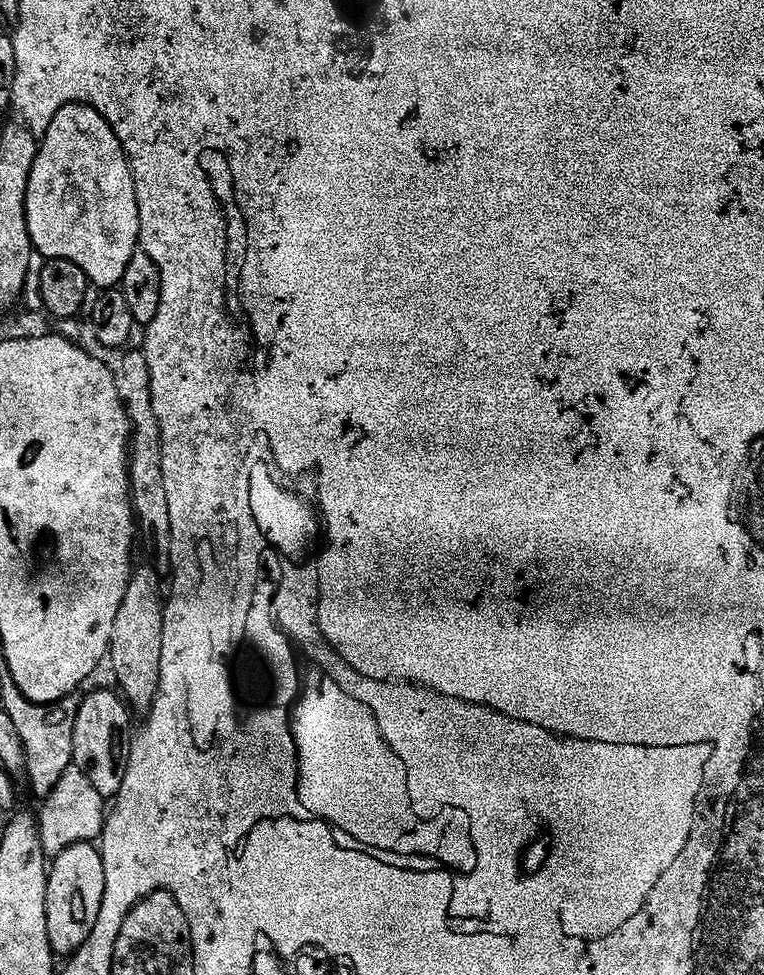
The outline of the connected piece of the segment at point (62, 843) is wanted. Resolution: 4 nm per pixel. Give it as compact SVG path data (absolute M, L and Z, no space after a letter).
M71 767L62 774L62 782L43 801L44 809L38 812L40 825L40 845L44 847L45 857L55 858L75 844L91 844L99 841L104 834L106 819L106 800L90 786L90 778L82 774L78 767Z

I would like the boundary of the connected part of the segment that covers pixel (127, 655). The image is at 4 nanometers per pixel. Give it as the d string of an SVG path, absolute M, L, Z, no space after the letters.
M137 567L128 580L126 598L122 598L122 606L118 610L118 618L114 622L114 634L110 649L112 672L120 683L119 691L123 699L140 714L147 713L160 685L162 670L162 634L164 633L165 601L160 601L162 587L155 567Z

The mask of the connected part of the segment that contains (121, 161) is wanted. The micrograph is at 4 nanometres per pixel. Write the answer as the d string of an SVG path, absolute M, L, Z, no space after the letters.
M66 104L62 110L54 114L54 118L48 121L47 128L43 129L42 139L39 141L40 149L34 162L34 170L30 174L30 186L26 190L26 222L30 226L30 238L33 249L44 255L45 261L65 259L75 266L80 266L87 274L89 281L96 284L100 290L115 289L126 274L126 266L130 266L130 260L136 256L140 248L140 219L138 218L138 194L136 193L136 179L132 173L132 164L128 160L128 153L120 144L120 137L114 134L114 130L89 104Z

